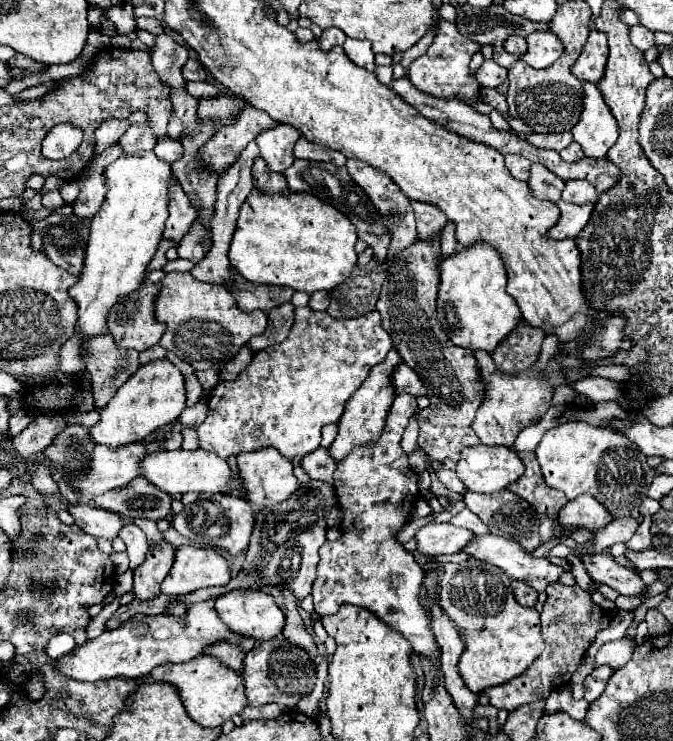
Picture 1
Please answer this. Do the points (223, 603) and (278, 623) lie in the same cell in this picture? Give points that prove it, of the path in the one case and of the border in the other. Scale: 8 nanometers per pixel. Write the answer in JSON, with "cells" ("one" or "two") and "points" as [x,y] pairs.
{"cells":"one","points":[[240,613]]}

